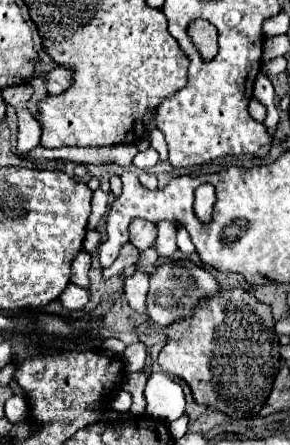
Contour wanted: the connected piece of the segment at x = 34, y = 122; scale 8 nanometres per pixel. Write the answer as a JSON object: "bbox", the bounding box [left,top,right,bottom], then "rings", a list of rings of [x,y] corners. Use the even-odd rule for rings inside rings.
{"bbox":[18,105,40,155],"rings":[[[22,105],[18,111],[18,155],[26,155],[32,147],[40,143],[40,123],[36,117],[30,115],[30,111]]]}

